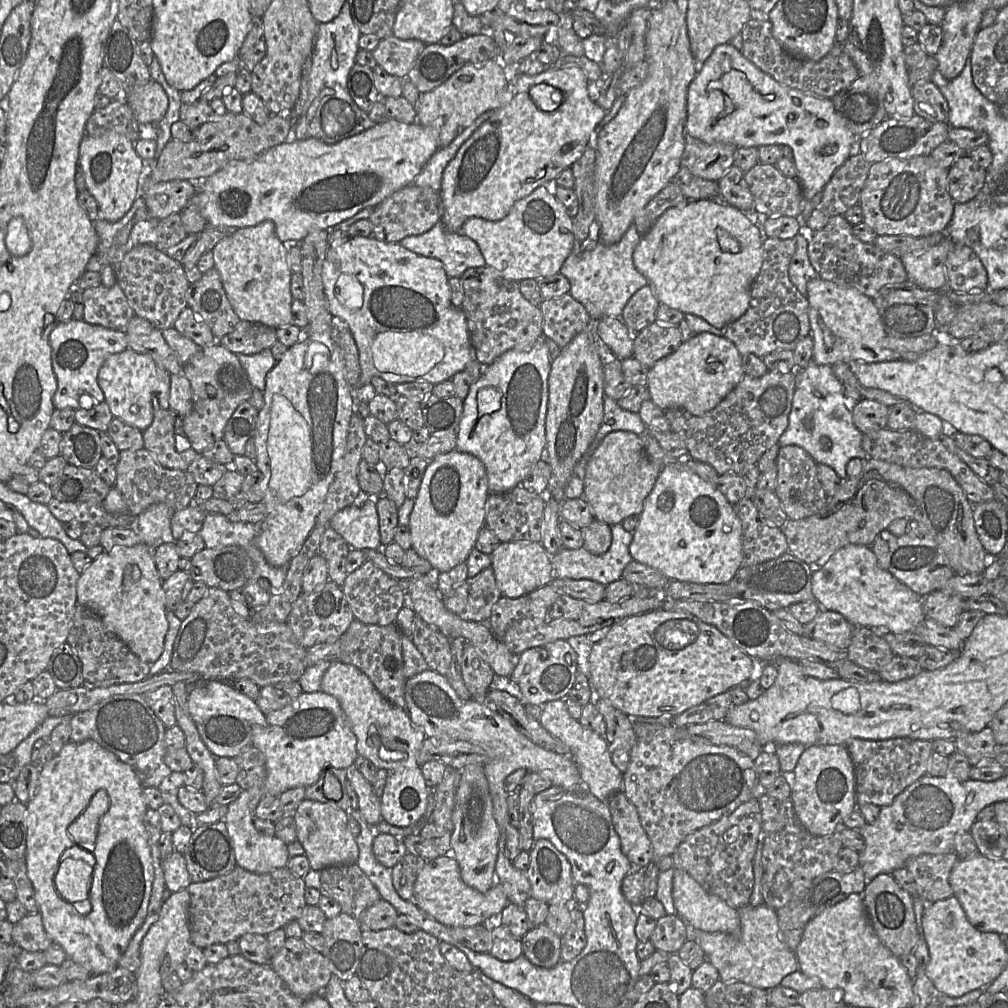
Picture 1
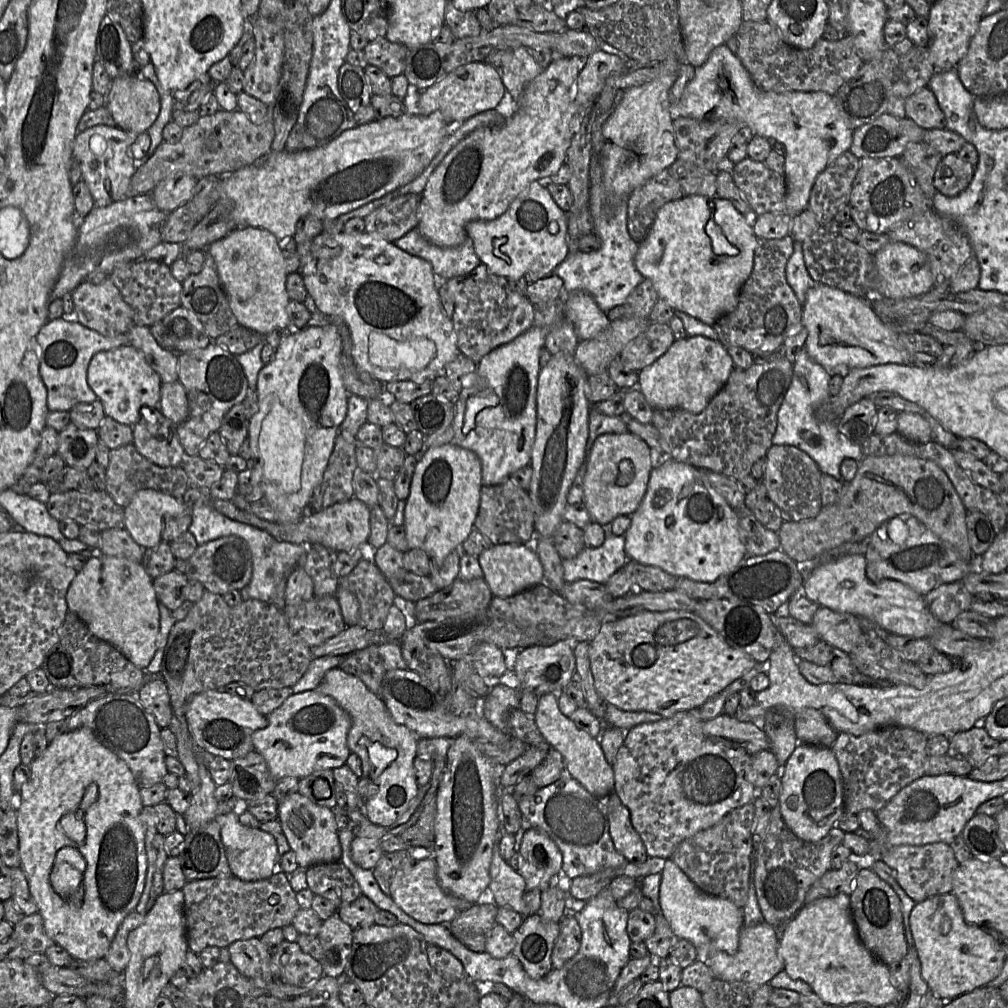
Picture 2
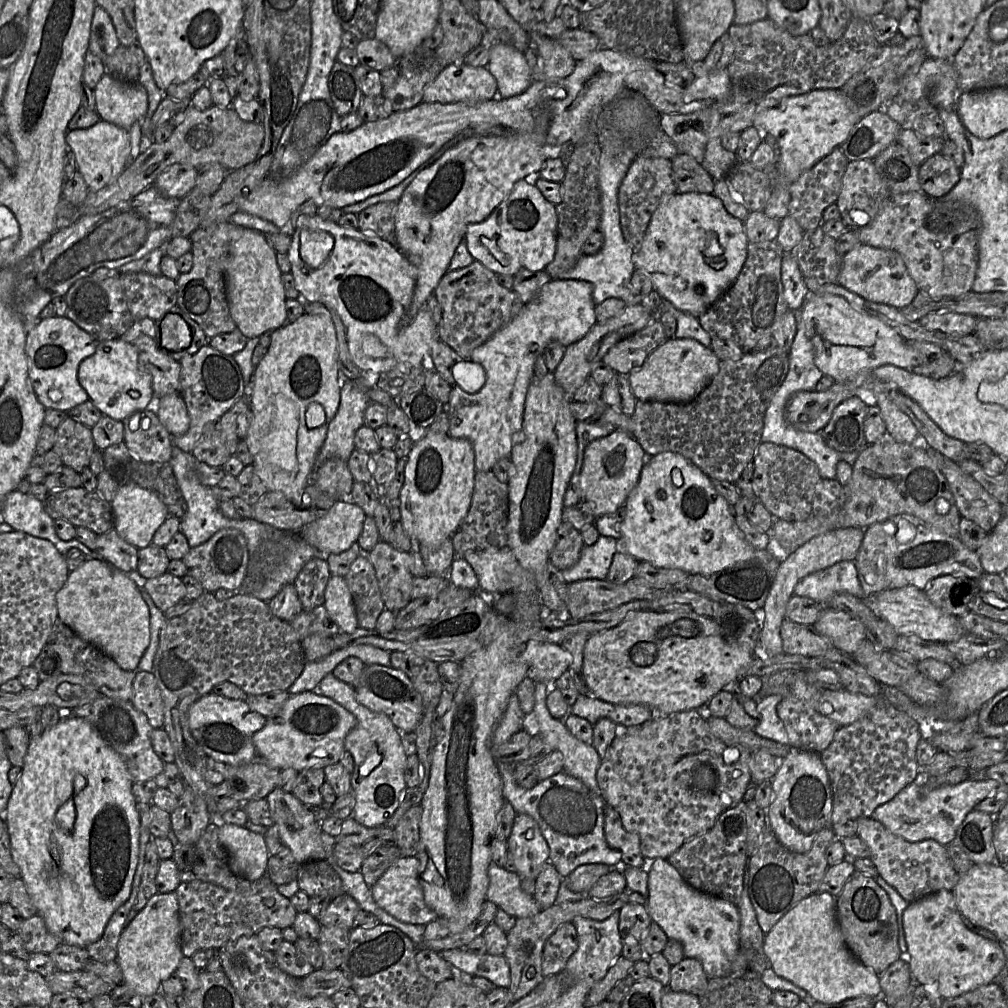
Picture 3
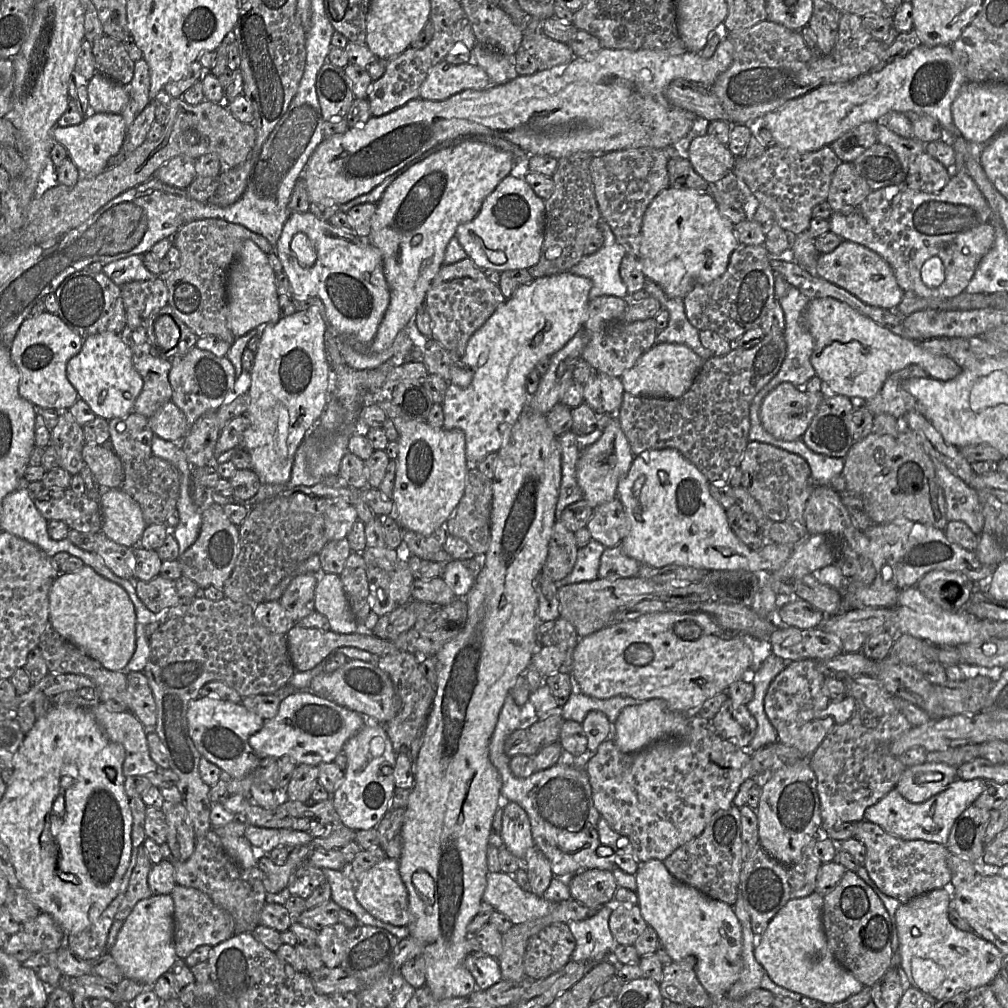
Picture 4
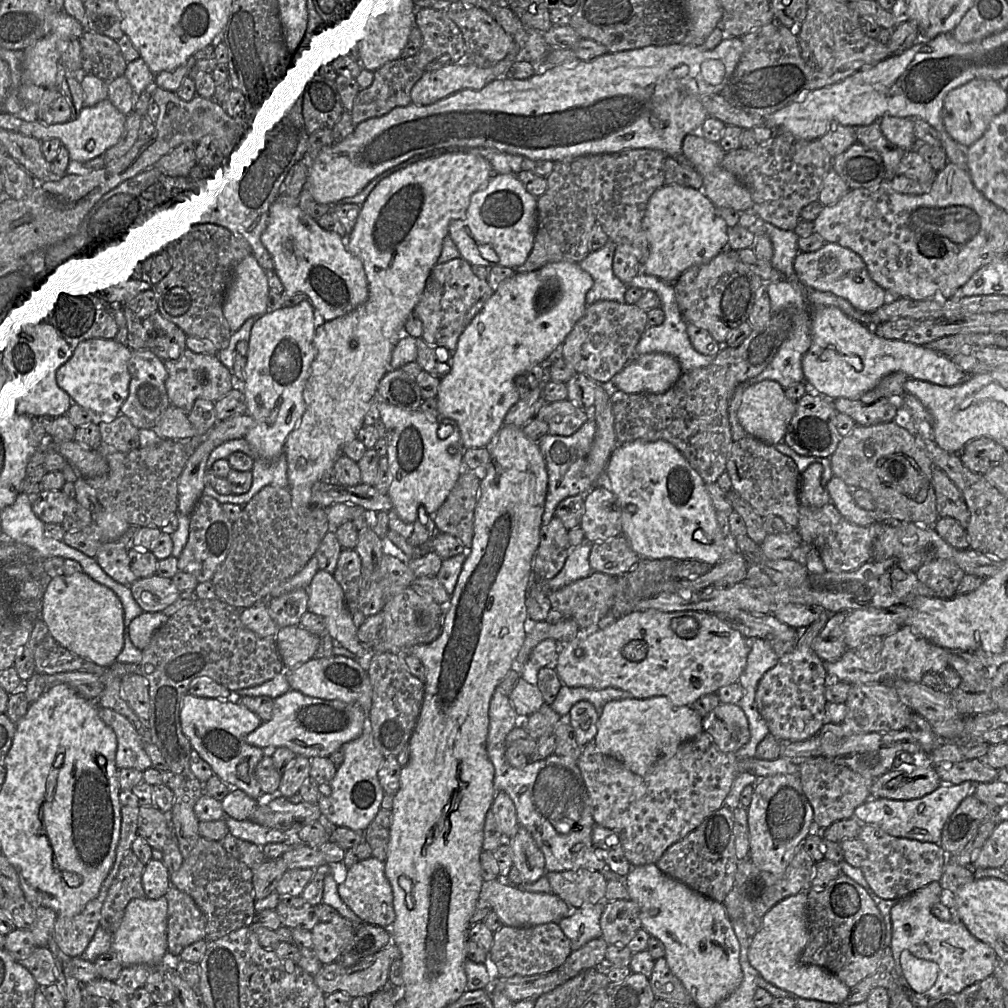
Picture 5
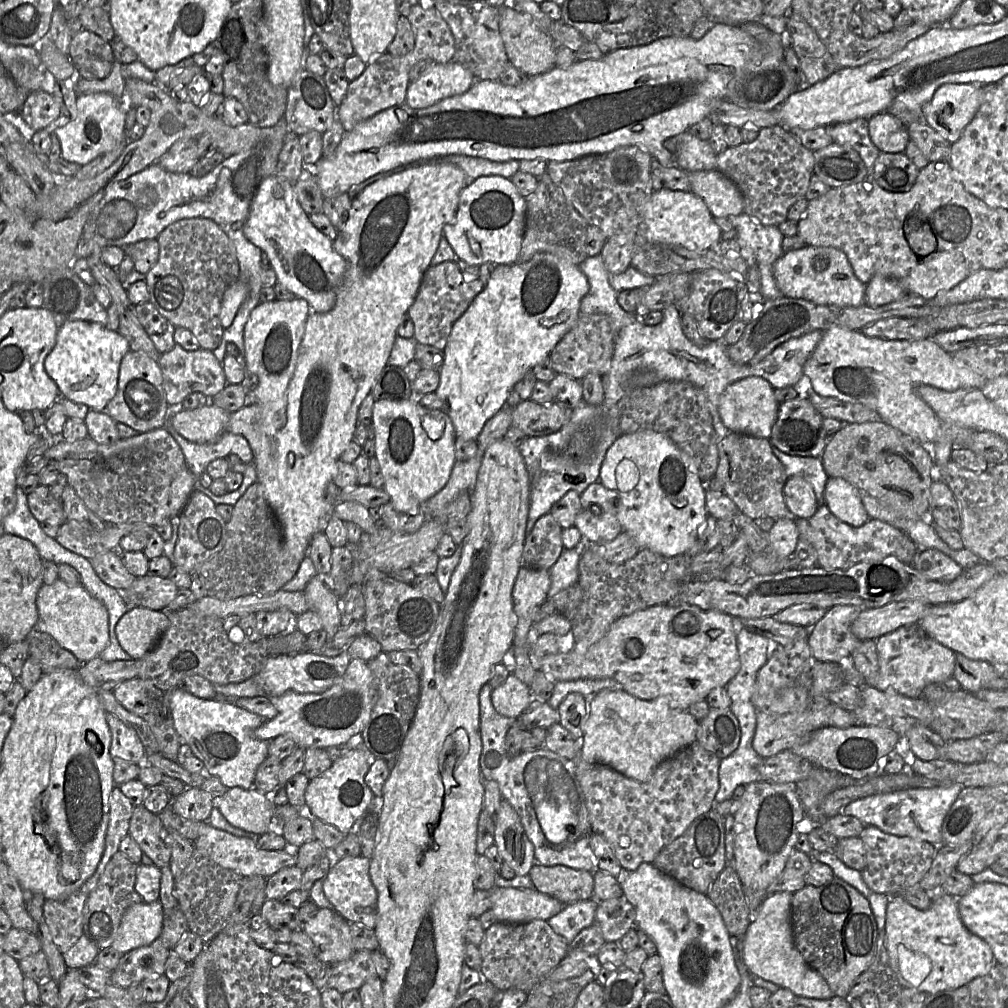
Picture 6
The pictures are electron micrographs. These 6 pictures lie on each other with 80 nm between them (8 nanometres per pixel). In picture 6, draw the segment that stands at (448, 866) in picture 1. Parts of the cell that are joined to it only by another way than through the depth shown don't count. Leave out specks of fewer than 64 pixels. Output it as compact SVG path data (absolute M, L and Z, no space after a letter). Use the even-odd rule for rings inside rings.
M362 856L334 860L327 876L323 879L322 886L325 897L334 911L349 923L374 929L378 918L378 893L371 881L369 868L370 859Z

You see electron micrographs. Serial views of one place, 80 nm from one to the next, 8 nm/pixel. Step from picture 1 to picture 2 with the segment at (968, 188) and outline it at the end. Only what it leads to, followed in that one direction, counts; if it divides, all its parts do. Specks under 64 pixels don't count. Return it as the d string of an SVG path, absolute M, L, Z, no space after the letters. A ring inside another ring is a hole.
M946 154L936 167L933 186L945 196L956 196L969 186L974 171L975 166L959 158L957 154Z

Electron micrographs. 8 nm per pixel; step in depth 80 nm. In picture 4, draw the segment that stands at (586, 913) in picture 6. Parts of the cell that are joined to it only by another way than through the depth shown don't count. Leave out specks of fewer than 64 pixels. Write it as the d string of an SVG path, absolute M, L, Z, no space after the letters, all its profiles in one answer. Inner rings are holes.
M606 904L590 918L567 923L576 942L570 960L598 963L611 959L611 952L618 945L609 929L611 912L612 904Z

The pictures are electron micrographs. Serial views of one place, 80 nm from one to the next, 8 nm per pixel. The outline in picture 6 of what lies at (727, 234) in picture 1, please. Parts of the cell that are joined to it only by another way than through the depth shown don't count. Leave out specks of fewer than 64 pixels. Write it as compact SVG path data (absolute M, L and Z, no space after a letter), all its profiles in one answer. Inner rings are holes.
M660 189L653 191L644 209L647 239L654 244L701 252L713 248L722 238L705 202L692 191Z

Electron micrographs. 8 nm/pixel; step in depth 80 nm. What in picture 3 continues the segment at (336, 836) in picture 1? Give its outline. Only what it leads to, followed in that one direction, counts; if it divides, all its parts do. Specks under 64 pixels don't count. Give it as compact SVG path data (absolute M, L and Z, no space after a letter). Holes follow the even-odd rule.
M277 787L266 796L266 800L279 838L291 850L295 862L299 865L312 860L326 860L332 863L335 838L322 832L320 828L322 819L330 816L325 814L325 807L309 807L291 792L284 792Z

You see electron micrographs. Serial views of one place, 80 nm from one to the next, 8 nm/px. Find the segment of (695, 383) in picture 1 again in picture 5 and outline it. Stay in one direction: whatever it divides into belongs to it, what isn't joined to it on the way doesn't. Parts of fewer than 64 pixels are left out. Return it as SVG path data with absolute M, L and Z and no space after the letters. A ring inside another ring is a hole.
M664 353L637 356L610 381L613 388L628 394L661 394L683 374L679 362Z

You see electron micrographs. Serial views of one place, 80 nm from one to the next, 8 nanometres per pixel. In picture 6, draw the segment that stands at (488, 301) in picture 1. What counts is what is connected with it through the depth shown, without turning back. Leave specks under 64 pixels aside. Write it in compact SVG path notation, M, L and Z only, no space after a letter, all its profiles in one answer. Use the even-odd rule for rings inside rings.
M455 261L431 265L424 272L415 301L407 312L414 324L414 339L421 344L444 350L454 323L484 287L484 283L479 279L466 280Z

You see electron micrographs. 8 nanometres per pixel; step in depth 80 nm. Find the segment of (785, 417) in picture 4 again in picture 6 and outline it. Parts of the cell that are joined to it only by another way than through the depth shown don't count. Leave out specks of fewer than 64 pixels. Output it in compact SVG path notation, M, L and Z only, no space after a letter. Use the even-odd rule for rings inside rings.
M747 377L728 385L717 400L717 411L721 422L728 431L769 439L773 424L776 421L779 402L774 396L774 387L761 377Z

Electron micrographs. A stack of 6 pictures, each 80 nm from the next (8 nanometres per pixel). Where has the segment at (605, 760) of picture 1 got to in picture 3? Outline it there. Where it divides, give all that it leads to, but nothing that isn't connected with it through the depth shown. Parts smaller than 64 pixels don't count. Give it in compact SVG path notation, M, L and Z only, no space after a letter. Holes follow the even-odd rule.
M545 682L535 683L535 704L533 710L525 714L522 720L522 730L525 730L529 735L540 735L553 750L557 750L563 757L563 770L568 774L581 780L587 787L600 793L597 783L597 770L601 763L601 757L592 744L586 744L577 739L566 727L564 719L556 719L550 714L546 699L551 685Z

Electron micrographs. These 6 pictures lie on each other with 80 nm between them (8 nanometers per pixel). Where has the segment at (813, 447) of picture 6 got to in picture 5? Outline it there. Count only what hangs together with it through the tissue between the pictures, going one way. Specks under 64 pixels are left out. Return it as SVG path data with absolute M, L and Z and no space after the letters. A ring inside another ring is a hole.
M809 388L809 392L796 401L796 410L788 424L783 443L799 455L830 458L842 438L835 426L837 414L832 399L815 395L815 391Z

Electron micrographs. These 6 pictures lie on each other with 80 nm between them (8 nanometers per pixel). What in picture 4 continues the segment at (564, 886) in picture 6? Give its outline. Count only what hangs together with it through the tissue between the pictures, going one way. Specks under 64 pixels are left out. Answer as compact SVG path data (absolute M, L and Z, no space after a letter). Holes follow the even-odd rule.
M587 869L566 879L571 899L591 908L614 904L618 885L611 870Z

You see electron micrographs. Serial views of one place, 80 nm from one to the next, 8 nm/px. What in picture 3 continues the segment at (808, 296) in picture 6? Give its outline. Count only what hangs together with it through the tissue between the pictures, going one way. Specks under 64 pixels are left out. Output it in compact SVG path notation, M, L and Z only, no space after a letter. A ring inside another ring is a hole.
M860 244L842 255L837 284L868 301L898 309L908 306L919 292L898 252L865 244Z

